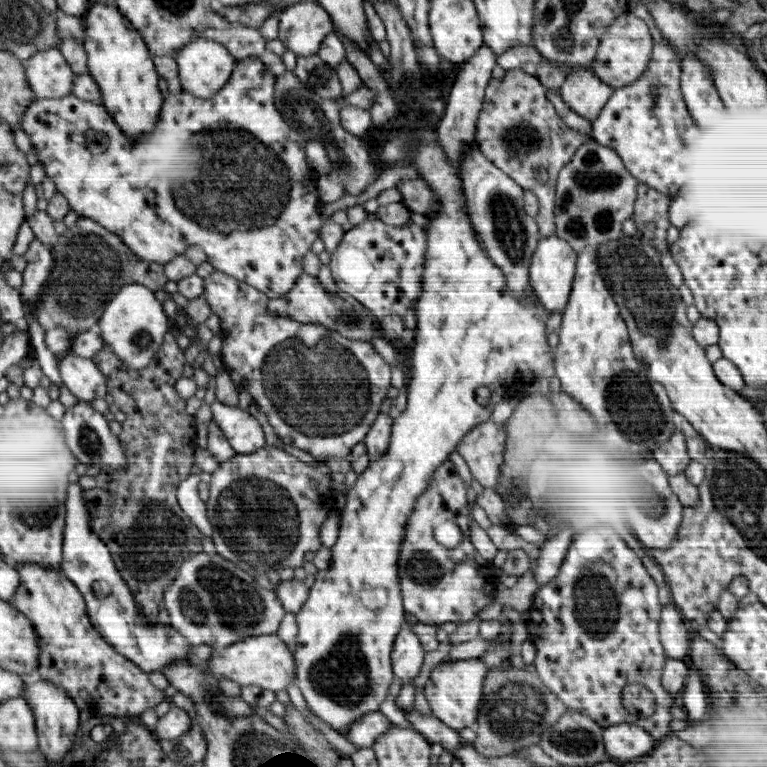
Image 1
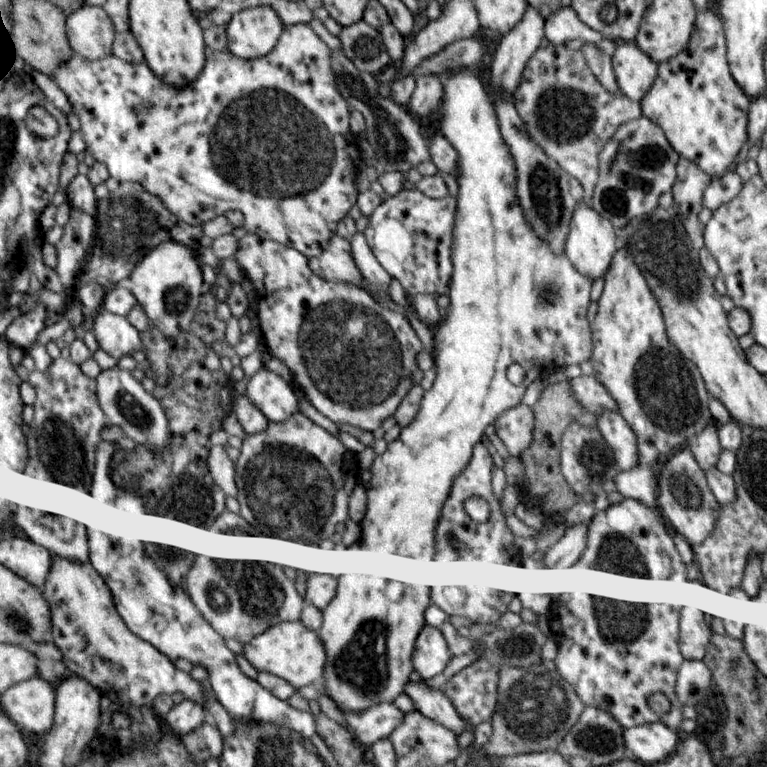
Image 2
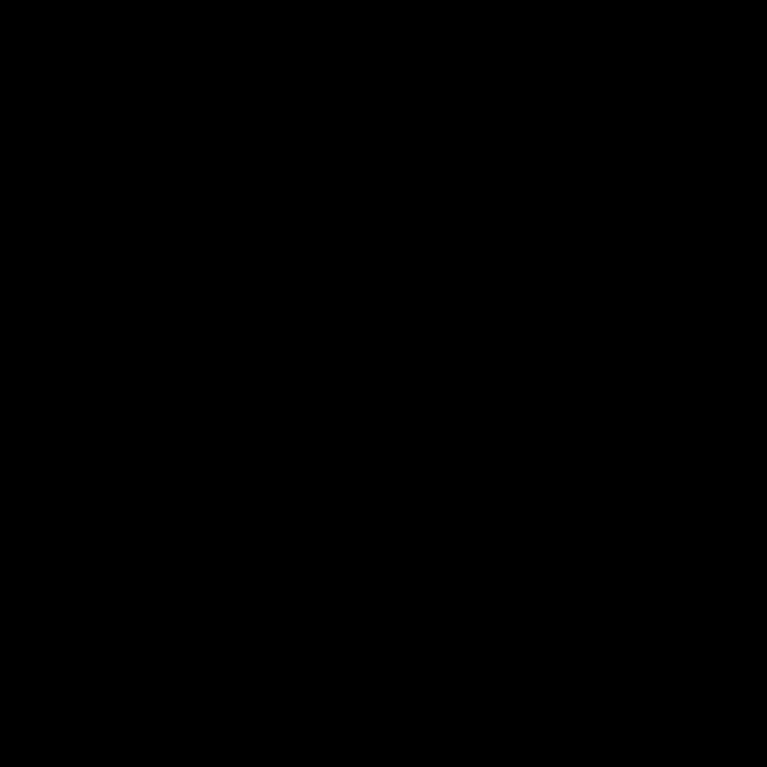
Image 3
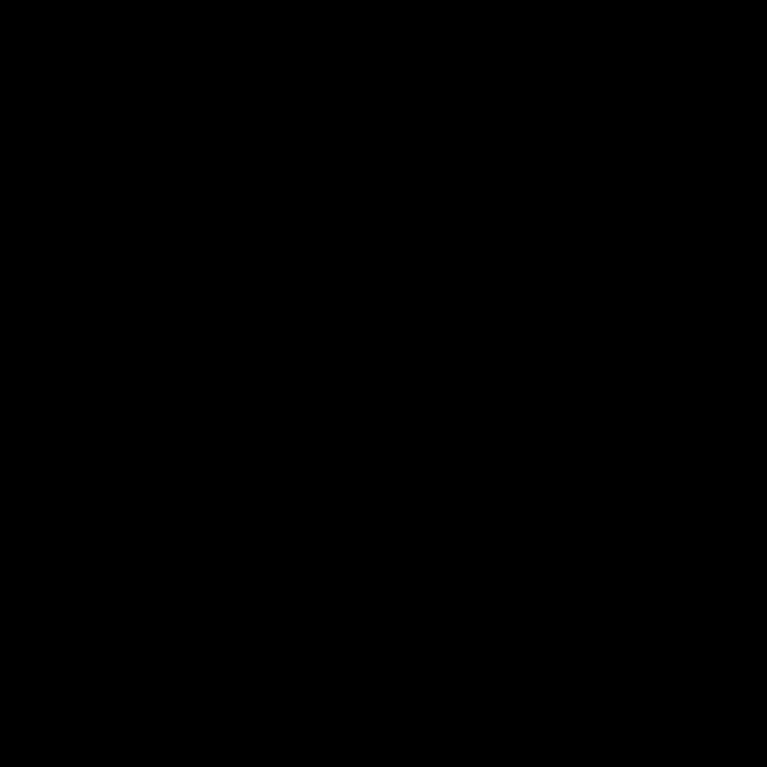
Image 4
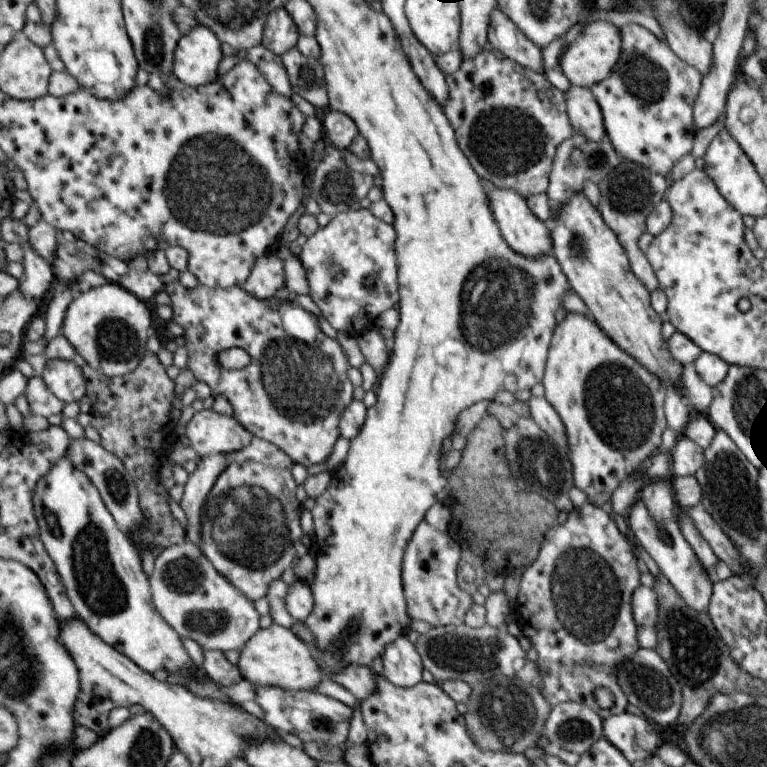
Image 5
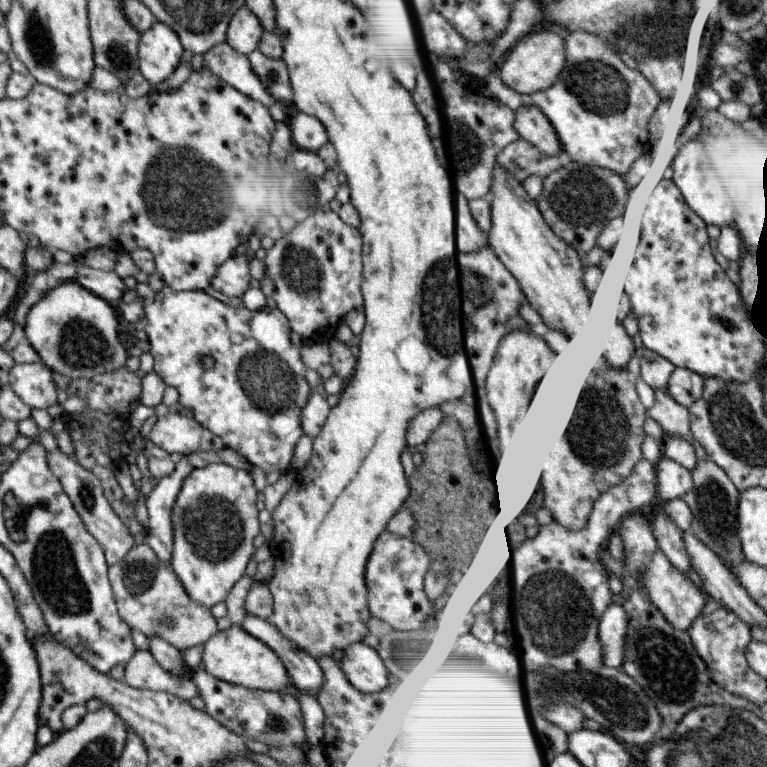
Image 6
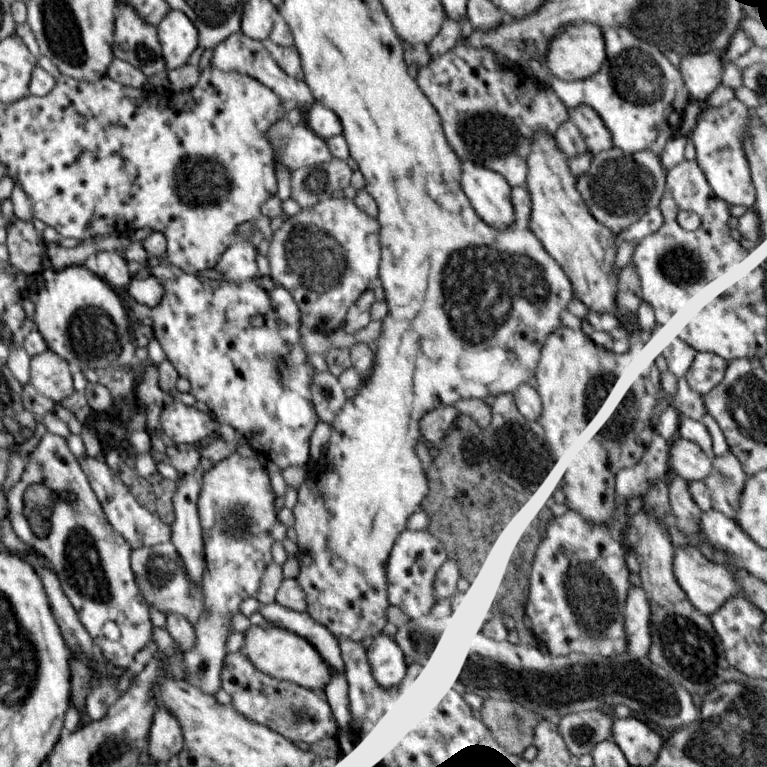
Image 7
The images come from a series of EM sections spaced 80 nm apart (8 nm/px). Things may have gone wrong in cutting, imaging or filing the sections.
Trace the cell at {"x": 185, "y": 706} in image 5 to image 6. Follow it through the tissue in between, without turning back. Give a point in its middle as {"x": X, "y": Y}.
{"x": 179, "y": 738}

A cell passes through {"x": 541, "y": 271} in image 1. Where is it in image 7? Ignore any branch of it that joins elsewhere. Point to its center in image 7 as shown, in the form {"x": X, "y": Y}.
{"x": 491, "y": 196}

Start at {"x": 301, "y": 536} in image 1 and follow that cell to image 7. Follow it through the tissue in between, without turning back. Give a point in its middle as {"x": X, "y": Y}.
{"x": 237, "y": 507}

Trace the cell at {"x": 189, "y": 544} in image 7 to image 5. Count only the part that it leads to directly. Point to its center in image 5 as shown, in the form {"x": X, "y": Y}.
{"x": 199, "y": 485}

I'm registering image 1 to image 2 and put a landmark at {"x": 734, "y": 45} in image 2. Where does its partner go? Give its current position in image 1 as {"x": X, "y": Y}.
{"x": 684, "y": 67}

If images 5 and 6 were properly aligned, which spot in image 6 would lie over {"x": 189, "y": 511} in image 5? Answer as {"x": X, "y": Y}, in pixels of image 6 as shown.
{"x": 156, "y": 512}

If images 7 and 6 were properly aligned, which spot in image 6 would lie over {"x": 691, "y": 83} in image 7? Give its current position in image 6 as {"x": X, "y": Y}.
{"x": 655, "y": 94}

